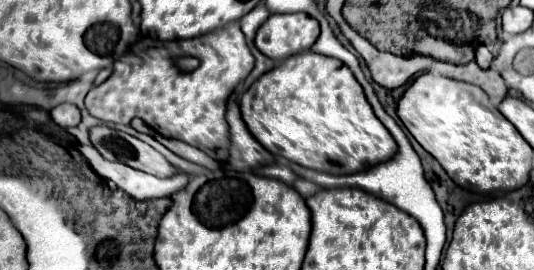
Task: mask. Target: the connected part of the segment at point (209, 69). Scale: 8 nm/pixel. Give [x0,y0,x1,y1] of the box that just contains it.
[84,23,254,161]

